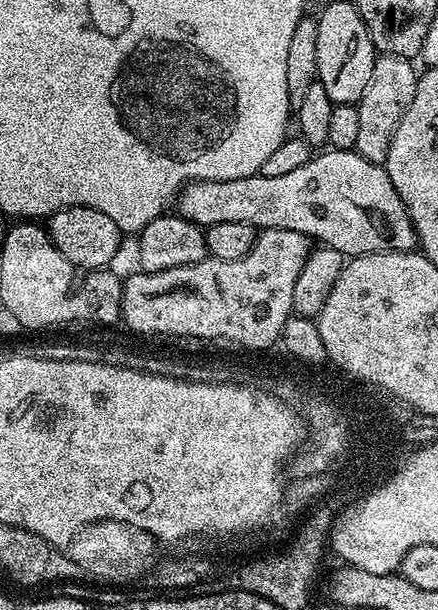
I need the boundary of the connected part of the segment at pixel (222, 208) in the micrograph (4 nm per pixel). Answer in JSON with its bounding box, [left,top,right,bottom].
[176,149,419,258]

